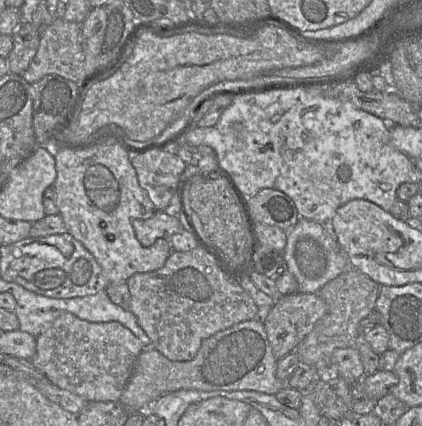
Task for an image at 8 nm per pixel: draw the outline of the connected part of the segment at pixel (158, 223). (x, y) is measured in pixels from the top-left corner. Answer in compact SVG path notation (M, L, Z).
M157 211L149 219L132 221L132 226L143 247L152 246L157 239L169 241L172 235L184 230L178 217Z

